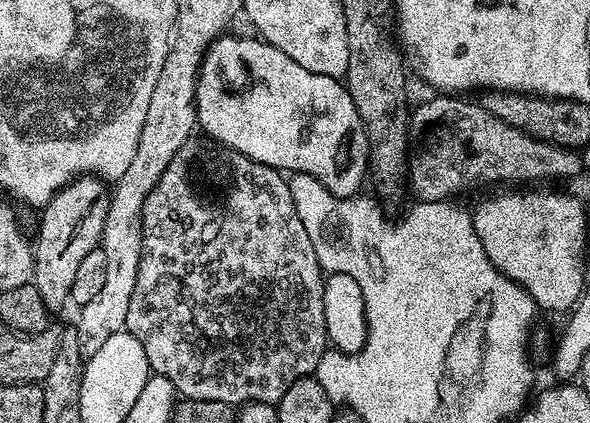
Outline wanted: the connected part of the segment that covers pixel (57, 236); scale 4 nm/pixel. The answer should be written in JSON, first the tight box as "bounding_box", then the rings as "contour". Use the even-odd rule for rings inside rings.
{"bounding_box":[32,174,111,310],"contour":[[[96,174],[79,176],[66,188],[60,188],[51,202],[40,209],[41,225],[33,244],[32,284],[39,290],[39,298],[50,310],[57,310],[70,303],[71,286],[83,258],[101,243],[103,226],[107,222],[111,188]]]}

